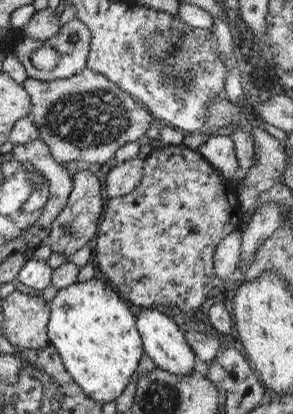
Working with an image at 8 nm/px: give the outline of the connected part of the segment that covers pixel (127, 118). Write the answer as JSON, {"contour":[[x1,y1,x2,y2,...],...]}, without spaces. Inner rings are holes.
{"contour":[[84,67,71,78,40,82,27,78,20,84,28,94,30,118,51,158,62,166,76,161,79,165,105,164,115,151,144,135,154,118,142,104,102,74]]}

